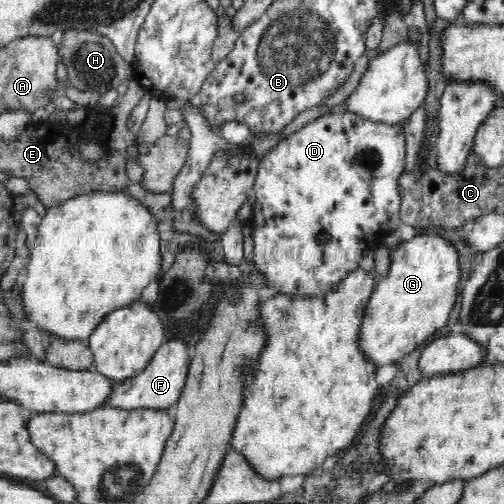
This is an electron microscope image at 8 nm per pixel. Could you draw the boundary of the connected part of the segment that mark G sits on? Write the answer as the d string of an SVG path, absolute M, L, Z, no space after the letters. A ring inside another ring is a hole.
M442 234L416 235L392 252L388 274L372 293L360 334L360 345L378 368L420 348L448 324L460 296L462 275L459 251Z

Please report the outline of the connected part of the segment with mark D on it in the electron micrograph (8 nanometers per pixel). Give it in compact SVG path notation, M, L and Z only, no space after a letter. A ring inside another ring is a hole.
M346 110L341 113L320 115L318 118L308 122L286 138L280 140L276 146L268 151L260 160L257 178L255 183L256 202L254 216L246 222L246 226L254 227L254 249L253 264L254 269L263 270L267 275L268 286L277 288L279 293L289 295L300 295L306 297L314 293L325 293L334 290L335 284L344 278L344 275L352 269L359 268L358 260L362 256L360 250L367 249L368 246L380 246L383 239L391 232L396 231L401 219L399 218L402 199L398 193L398 178L405 170L405 136L404 129L400 125L389 125L381 122L374 122L354 111ZM318 235L328 235L328 242L319 242Z

